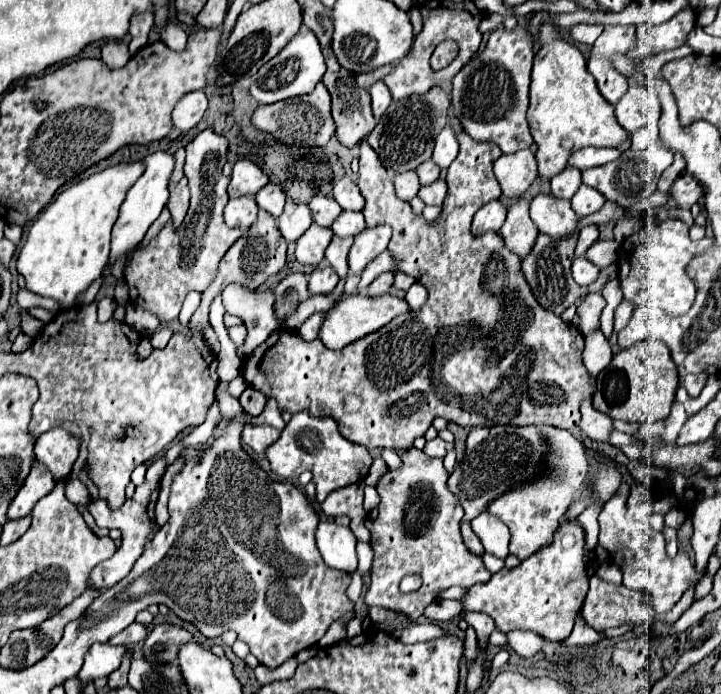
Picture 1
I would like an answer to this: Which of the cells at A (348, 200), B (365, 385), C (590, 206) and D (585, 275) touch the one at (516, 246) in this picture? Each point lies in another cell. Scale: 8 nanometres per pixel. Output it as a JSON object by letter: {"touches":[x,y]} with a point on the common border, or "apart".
{"A":"apart","B":{"touches":[507,248]},"C":"apart","D":"apart"}

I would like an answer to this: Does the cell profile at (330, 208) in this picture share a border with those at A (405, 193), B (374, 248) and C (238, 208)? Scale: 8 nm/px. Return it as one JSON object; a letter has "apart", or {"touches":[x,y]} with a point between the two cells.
{"A":"apart","B":"apart","C":"apart"}

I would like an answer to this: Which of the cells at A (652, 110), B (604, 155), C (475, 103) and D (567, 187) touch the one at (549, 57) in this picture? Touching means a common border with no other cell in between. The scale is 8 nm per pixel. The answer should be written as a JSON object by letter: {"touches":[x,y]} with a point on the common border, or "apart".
{"A":{"touches":[619,122]},"B":{"touches":[589,146]},"C":{"touches":[529,99]},"D":{"touches":[559,172]}}

